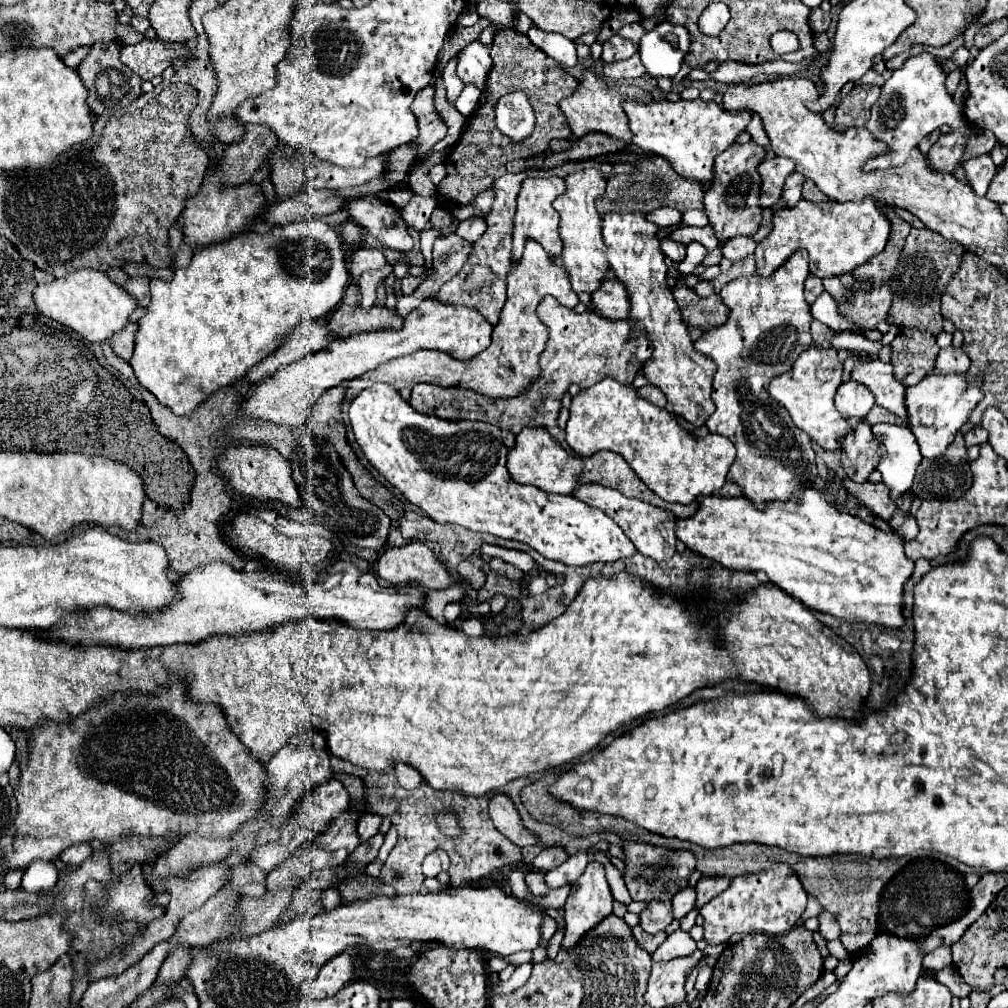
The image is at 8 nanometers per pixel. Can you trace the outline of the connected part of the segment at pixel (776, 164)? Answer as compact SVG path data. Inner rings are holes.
M766 157L766 161L762 161L758 165L758 173L762 177L762 185L760 185L760 207L774 207L778 203L778 199L782 197L782 187L786 177L794 171L794 161L786 159L786 157Z

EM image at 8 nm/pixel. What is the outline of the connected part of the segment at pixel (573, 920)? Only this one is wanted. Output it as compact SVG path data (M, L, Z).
M598 861L588 863L586 871L582 873L582 877L572 885L572 891L568 895L568 901L564 905L564 919L566 919L566 931L564 931L564 941L562 941L562 949L574 949L574 945L578 945L578 941L590 931L594 929L602 919L606 919L612 913L612 893L604 875L604 865Z

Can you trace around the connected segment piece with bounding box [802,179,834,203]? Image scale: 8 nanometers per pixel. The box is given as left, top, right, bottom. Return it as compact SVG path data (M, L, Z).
M806 181L804 183L804 187L802 187L802 199L806 199L806 201L812 201L812 203L822 203L822 201L834 201L834 199L830 199L830 197L826 197L816 185L814 185L814 181Z

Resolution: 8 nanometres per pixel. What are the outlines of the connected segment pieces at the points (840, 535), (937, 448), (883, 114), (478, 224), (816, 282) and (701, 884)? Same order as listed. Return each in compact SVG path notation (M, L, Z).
M804 489L800 503L772 501L764 511L756 509L748 497L698 497L698 509L688 519L676 521L676 537L694 553L718 561L734 571L764 571L784 593L800 601L806 609L828 613L848 623L868 623L888 629L904 625L904 583L914 571L914 563L904 555L904 543L894 533L884 533L850 513L838 511L834 503L816 489Z
M956 373L954 375L930 375L914 387L906 387L906 411L908 411L906 427L914 433L922 457L932 459L932 457L942 455L954 441L956 431L968 421L970 413L980 403L980 399L982 399L982 389L978 387L978 383L974 383L974 379L966 379L964 375L956 375Z
M920 53L906 59L904 65L892 71L890 79L882 85L882 93L872 105L872 117L866 123L868 131L874 135L874 139L884 141L892 155L902 157L942 125L950 125L952 129L968 127L962 109L948 95L944 81L946 73L930 53Z
M474 217L474 219L466 219L466 221L462 221L462 223L458 225L458 229L456 229L456 235L460 235L462 239L474 243L474 241L480 239L480 235L482 235L484 231L486 231L486 221Z
M808 277L806 279L806 289L804 289L804 295L806 295L806 301L812 305L816 301L816 297L824 291L822 287L822 279L818 277Z
M702 877L696 885L696 909L704 907L710 899L720 895L728 887L730 879L726 877Z

